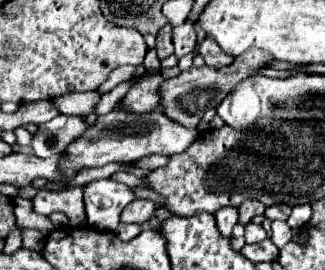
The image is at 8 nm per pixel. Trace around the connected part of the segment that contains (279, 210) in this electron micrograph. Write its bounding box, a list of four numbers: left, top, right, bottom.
[264,205,290,221]

